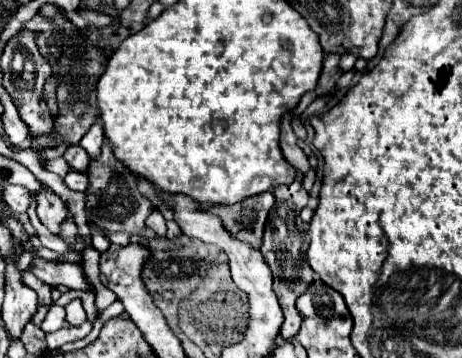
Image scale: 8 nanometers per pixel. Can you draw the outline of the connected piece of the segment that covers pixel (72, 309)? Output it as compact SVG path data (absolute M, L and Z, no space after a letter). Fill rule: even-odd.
M73 299L73 301L65 307L65 311L67 311L67 321L69 321L71 325L81 325L81 323L87 319L87 313L85 313L85 309L83 309L81 299Z

